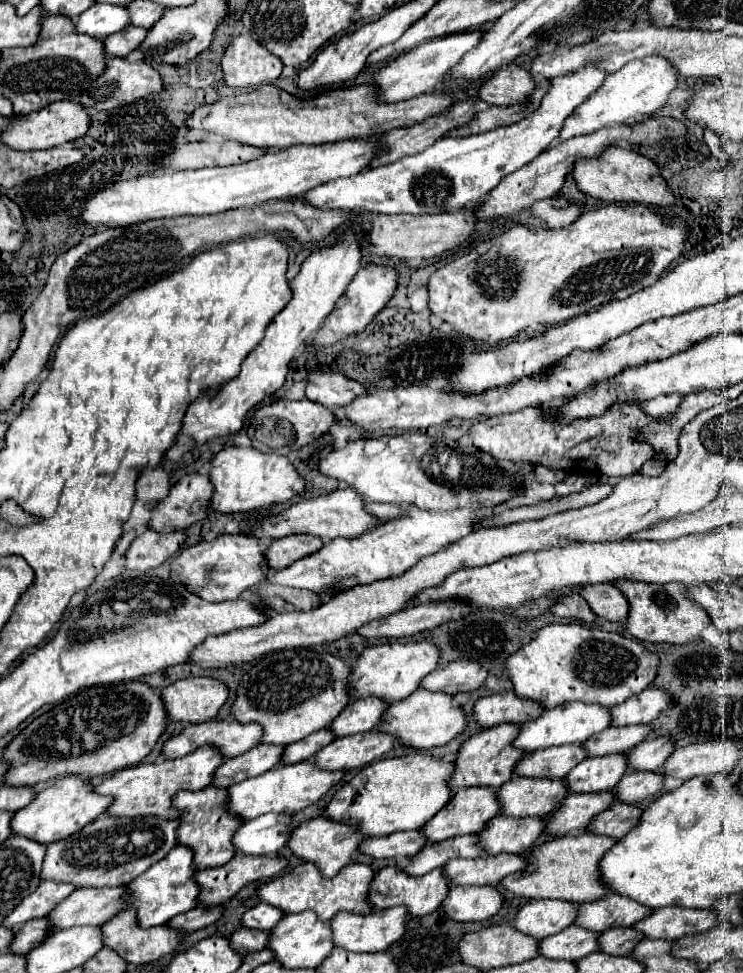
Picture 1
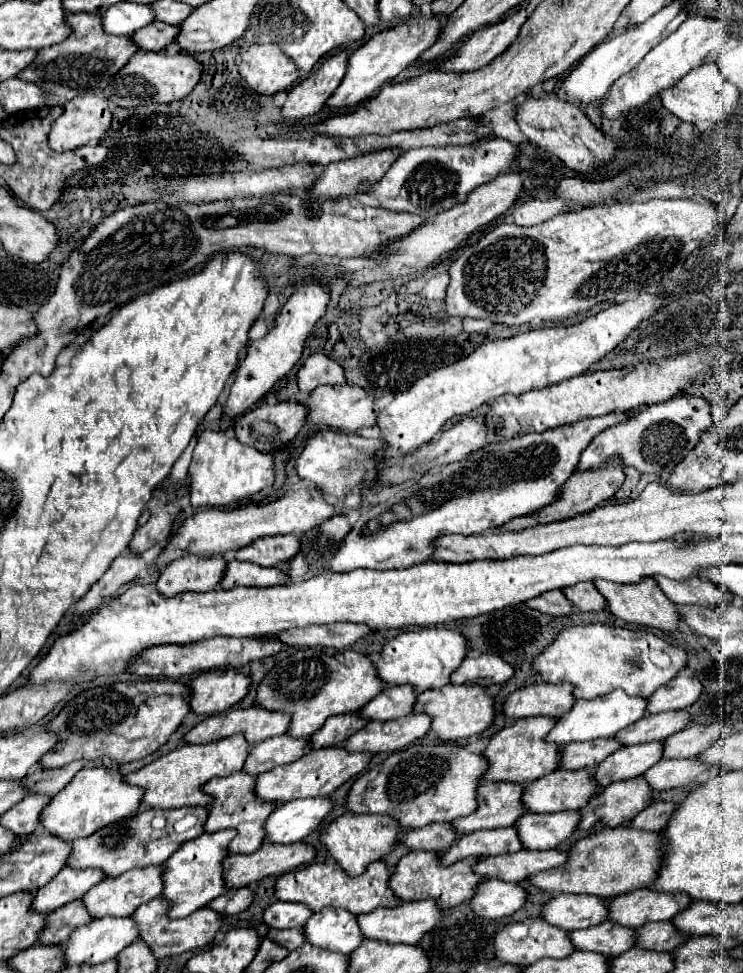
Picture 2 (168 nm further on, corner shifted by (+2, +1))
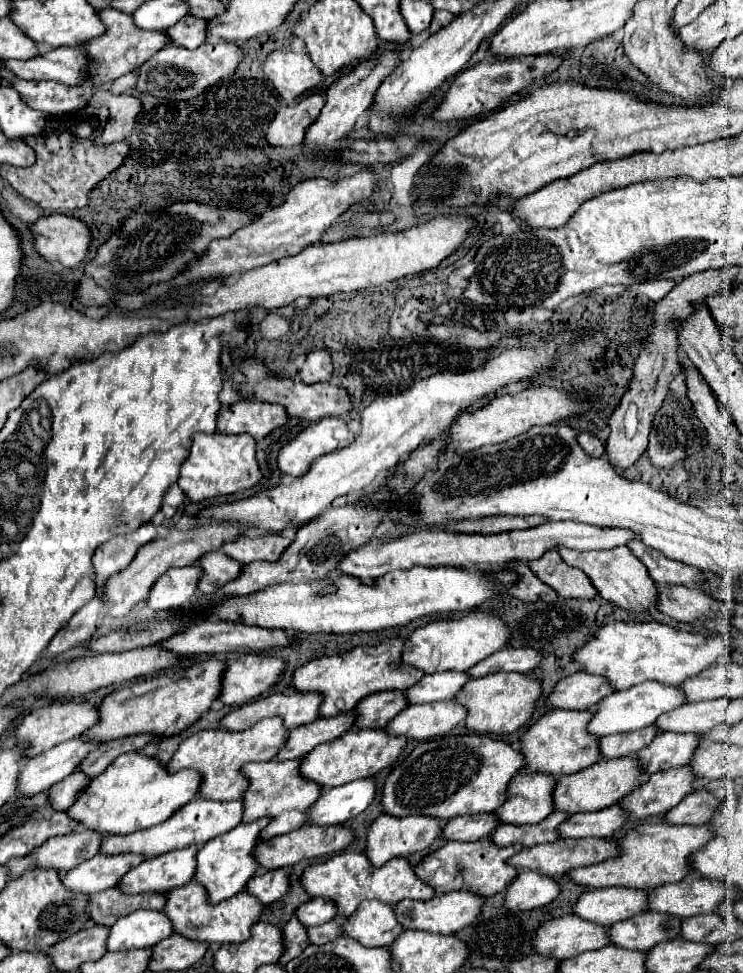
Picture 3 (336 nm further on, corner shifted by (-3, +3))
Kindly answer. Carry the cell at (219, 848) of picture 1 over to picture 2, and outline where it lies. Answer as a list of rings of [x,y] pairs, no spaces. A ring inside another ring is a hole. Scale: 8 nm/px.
[[[238,771],[228,777],[216,777],[216,779],[208,781],[206,785],[202,785],[204,793],[208,793],[212,797],[212,801],[208,805],[208,821],[204,823],[204,831],[206,833],[214,833],[220,829],[236,829],[238,831],[238,835],[228,845],[228,855],[230,853],[240,853],[240,855],[254,853],[262,845],[262,839],[264,839],[262,823],[272,813],[274,805],[264,803],[262,799],[258,799],[254,795],[254,781],[256,781],[256,777]]]

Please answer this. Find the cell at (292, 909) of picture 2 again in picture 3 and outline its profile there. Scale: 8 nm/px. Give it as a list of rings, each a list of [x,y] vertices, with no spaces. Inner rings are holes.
[[[315,897],[307,903],[303,903],[295,911],[295,915],[305,927],[315,927],[315,925],[321,925],[321,923],[327,923],[327,921],[335,919],[337,917],[337,905],[329,899]]]

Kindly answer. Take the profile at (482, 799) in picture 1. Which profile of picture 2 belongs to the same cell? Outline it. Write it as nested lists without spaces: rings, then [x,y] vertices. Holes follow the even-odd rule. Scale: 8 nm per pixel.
[[[480,783],[478,785],[478,809],[472,815],[452,821],[460,835],[478,829],[498,829],[514,825],[524,807],[520,803],[522,785],[516,783]]]

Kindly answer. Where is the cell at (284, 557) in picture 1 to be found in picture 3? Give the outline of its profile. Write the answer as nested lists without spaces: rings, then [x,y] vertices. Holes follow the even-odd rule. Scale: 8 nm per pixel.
[[[243,535],[235,543],[225,543],[221,549],[225,555],[231,555],[231,559],[239,561],[241,565],[247,565],[251,561],[277,561],[279,555],[289,547],[289,539],[283,535],[259,535],[259,537],[249,537]]]

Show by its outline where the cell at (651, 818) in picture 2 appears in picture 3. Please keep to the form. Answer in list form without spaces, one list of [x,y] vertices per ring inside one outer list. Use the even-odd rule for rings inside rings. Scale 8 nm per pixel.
[[[699,789],[691,795],[687,795],[677,807],[665,813],[667,823],[675,825],[705,825],[710,822],[715,810],[721,805],[721,799],[717,799],[705,789]]]

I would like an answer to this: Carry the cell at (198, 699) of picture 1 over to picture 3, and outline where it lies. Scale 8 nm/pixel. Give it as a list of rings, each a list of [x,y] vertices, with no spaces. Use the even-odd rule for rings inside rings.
[[[245,653],[227,667],[219,699],[225,705],[243,705],[269,691],[283,671],[285,661],[281,657]]]

